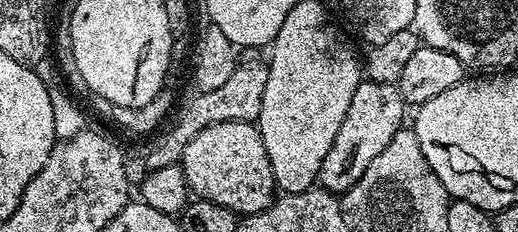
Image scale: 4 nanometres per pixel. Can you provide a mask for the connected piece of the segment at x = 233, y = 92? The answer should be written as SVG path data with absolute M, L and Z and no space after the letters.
M264 62L238 65L235 73L231 73L231 78L219 85L219 89L202 91L194 94L194 99L182 109L177 115L177 120L158 137L153 143L153 148L146 157L146 168L149 171L163 169L163 165L172 163L180 164L183 149L187 149L187 141L195 137L203 129L207 129L213 123L230 123L239 121L240 123L253 123L261 112L263 105L263 89L267 89L268 66Z

